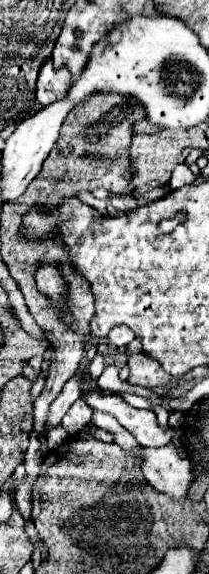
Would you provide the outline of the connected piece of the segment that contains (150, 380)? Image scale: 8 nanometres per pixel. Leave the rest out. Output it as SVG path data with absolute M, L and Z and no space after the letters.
M146 352L130 356L128 366L130 366L130 376L128 376L130 384L156 388L156 386L170 386L170 382L176 380L174 376L166 376L164 368L152 356L146 356Z

